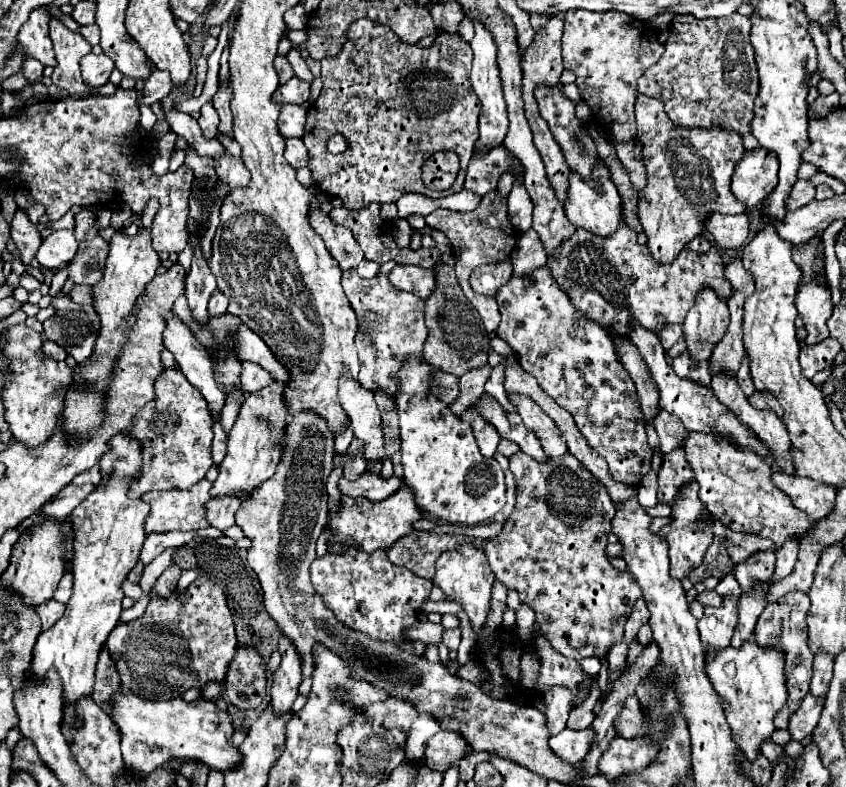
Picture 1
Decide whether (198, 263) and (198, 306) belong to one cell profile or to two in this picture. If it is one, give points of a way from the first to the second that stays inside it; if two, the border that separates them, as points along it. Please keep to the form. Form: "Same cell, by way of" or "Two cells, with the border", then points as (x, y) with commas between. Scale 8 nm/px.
Same cell, by way of (194, 267), (191, 279), (192, 296), (200, 304)

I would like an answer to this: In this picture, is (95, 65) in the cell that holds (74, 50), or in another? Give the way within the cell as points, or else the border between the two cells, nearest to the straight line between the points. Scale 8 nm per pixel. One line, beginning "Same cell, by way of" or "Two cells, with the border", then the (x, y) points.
Two cells, with the border (92, 53), (82, 58), (80, 66), (81, 75), (84, 79), (84, 82), (88, 86), (91, 86), (92, 88), (96, 89)

